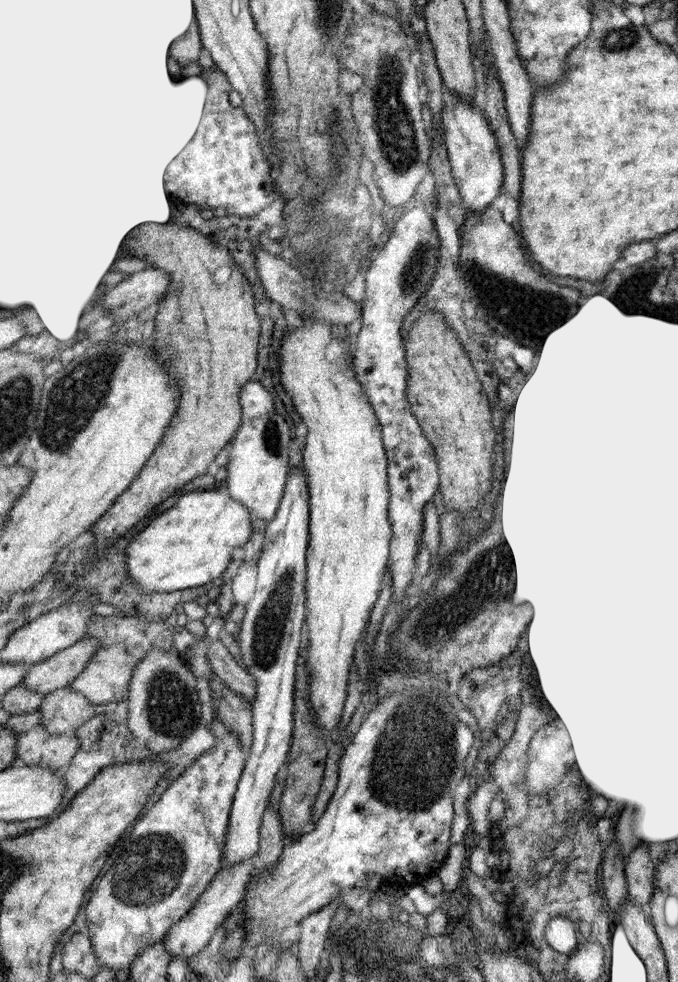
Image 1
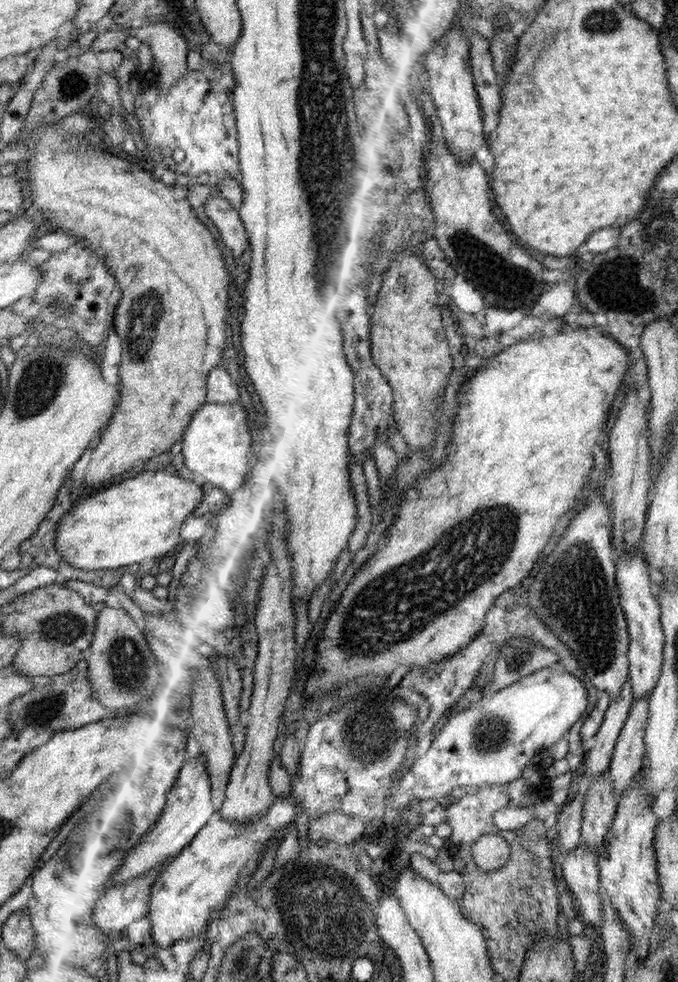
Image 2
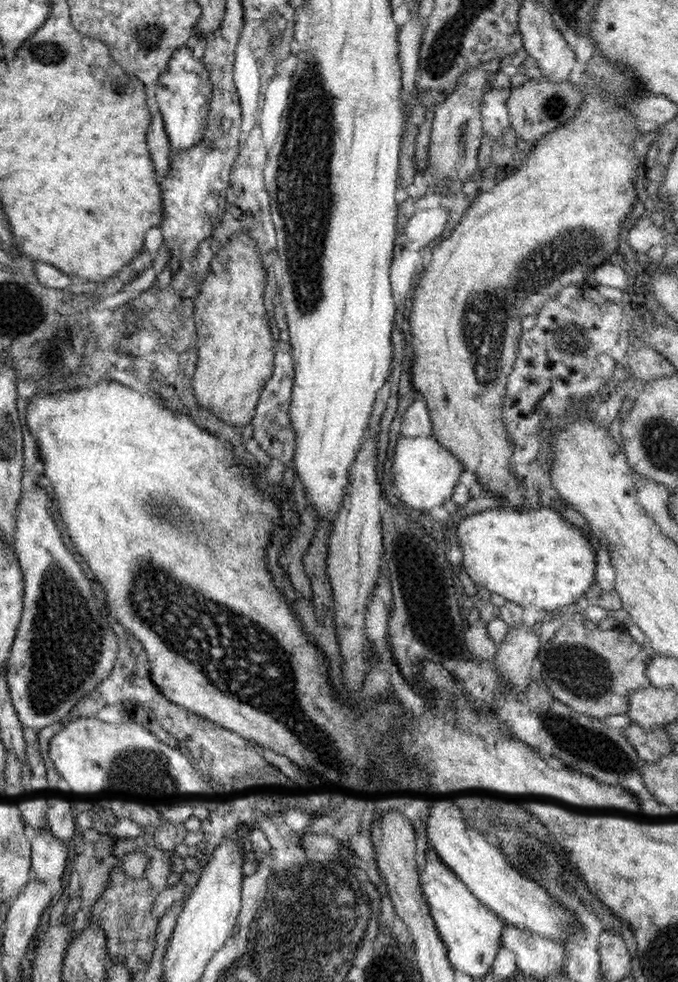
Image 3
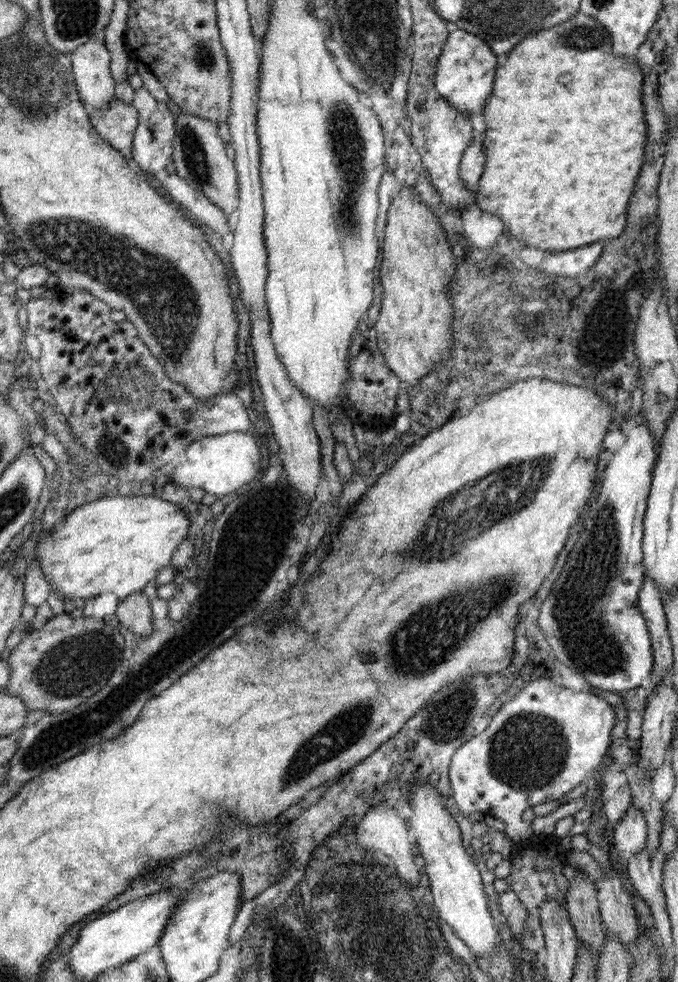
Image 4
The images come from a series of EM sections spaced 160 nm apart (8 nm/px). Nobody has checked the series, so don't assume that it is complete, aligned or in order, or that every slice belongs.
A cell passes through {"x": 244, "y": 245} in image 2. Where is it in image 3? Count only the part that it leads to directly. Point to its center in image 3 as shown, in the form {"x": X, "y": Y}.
{"x": 424, "y": 229}

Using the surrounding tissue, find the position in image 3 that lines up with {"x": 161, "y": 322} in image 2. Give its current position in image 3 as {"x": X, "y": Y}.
{"x": 469, "y": 352}

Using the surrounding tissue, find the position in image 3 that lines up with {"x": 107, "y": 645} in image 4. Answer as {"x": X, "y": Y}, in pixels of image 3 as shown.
{"x": 560, "y": 655}

